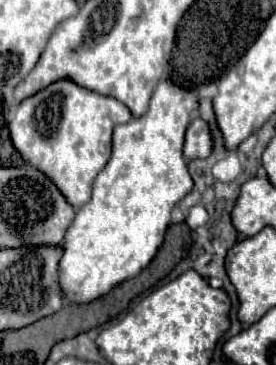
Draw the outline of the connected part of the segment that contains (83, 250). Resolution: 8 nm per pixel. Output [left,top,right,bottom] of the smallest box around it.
[59,80,197,304]

